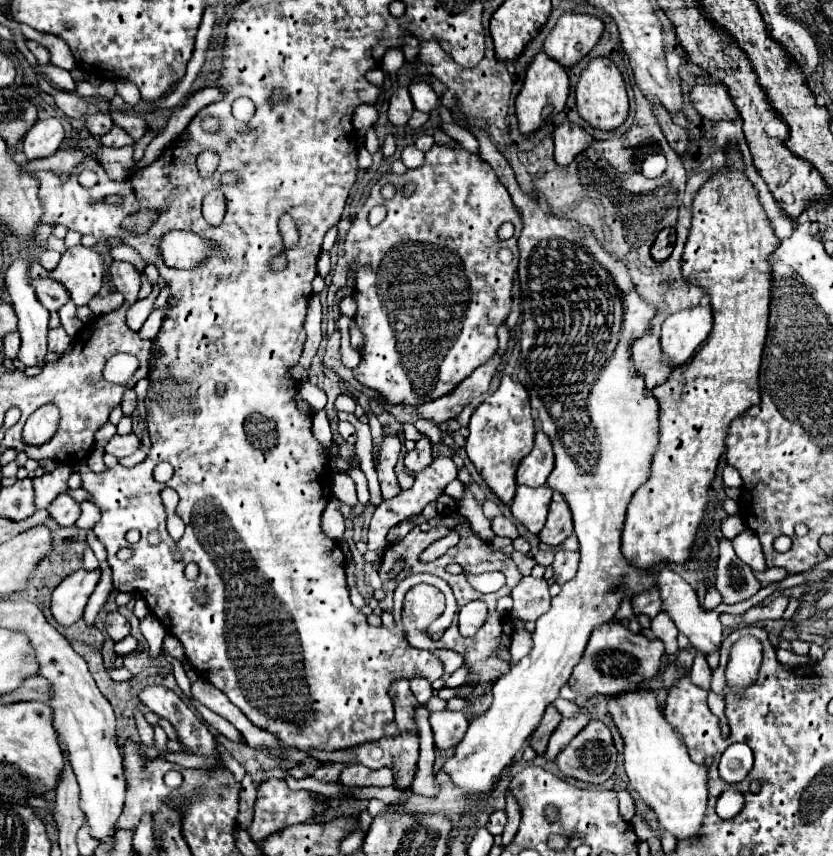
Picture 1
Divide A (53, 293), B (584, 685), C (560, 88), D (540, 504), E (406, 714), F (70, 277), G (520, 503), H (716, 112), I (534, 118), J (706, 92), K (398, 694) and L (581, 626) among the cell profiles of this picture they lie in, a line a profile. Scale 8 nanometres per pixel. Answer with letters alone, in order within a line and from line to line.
A
B
C I
D G
E K
F
H J
L

